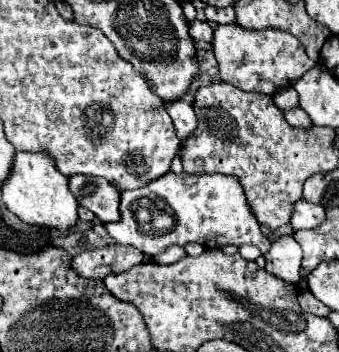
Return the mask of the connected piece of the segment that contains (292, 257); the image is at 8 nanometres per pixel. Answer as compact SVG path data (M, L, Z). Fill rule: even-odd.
M290 235L276 237L272 241L272 249L264 255L266 257L266 271L274 277L298 285L300 281L300 263L302 263L302 249Z

